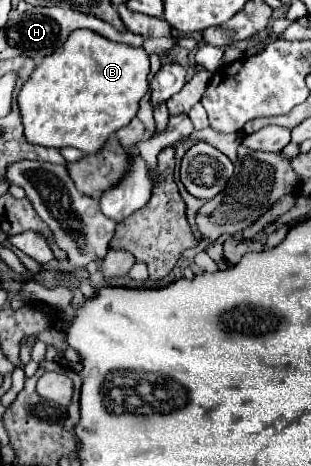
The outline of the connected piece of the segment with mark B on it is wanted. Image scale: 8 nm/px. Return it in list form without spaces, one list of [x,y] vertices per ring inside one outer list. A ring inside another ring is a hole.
[[[77,29],[65,41],[61,49],[53,55],[47,55],[41,65],[37,65],[31,77],[23,83],[17,103],[21,111],[21,121],[25,127],[25,137],[33,145],[41,147],[75,147],[85,155],[101,151],[113,133],[129,125],[137,115],[139,101],[147,93],[147,75],[149,75],[149,55],[143,47],[129,47],[123,43],[113,43],[95,31]]]

